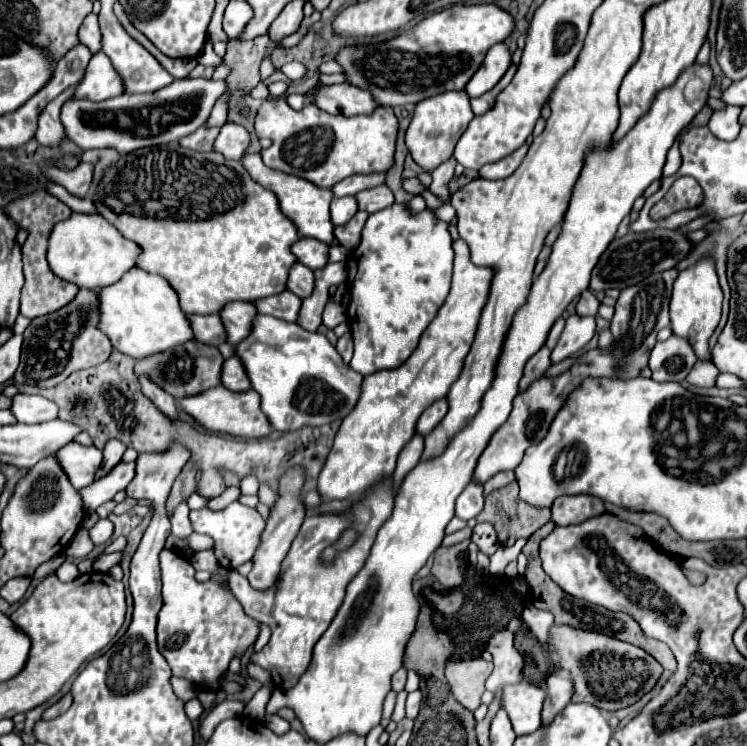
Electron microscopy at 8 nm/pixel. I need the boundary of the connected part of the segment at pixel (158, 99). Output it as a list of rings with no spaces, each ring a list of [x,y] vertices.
[[[175,79],[165,89],[153,93],[131,95],[123,93],[107,101],[79,101],[75,97],[67,99],[61,107],[61,123],[65,125],[65,135],[77,147],[85,149],[105,149],[115,147],[119,153],[131,153],[133,149],[145,145],[165,145],[177,141],[201,125],[207,123],[213,103],[221,93],[225,93],[227,81],[213,79]]]

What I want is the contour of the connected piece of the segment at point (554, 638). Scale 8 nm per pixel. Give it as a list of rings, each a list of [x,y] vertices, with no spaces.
[[[551,625],[547,649],[559,657],[561,669],[571,673],[573,701],[583,701],[607,711],[617,711],[639,701],[653,689],[657,677],[663,673],[663,667],[643,649],[597,631],[583,631],[571,625]]]

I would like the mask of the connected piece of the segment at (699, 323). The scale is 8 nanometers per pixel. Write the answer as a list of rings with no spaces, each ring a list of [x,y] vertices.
[[[703,257],[695,265],[679,271],[673,283],[673,295],[671,295],[671,329],[675,335],[681,335],[691,341],[695,355],[699,359],[711,361],[707,339],[711,337],[711,333],[715,331],[721,319],[721,303],[723,303],[723,291],[711,257]]]

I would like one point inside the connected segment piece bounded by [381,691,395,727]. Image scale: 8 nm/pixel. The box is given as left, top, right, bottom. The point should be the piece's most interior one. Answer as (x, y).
(390, 699)

